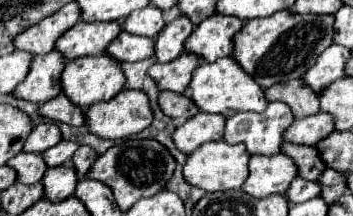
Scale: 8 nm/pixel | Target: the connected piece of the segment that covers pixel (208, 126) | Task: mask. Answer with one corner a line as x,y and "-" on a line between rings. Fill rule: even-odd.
197,113
195,117
187,119
183,125
175,129
175,145
189,155
203,143
223,139
223,131
225,131
225,117
211,113

